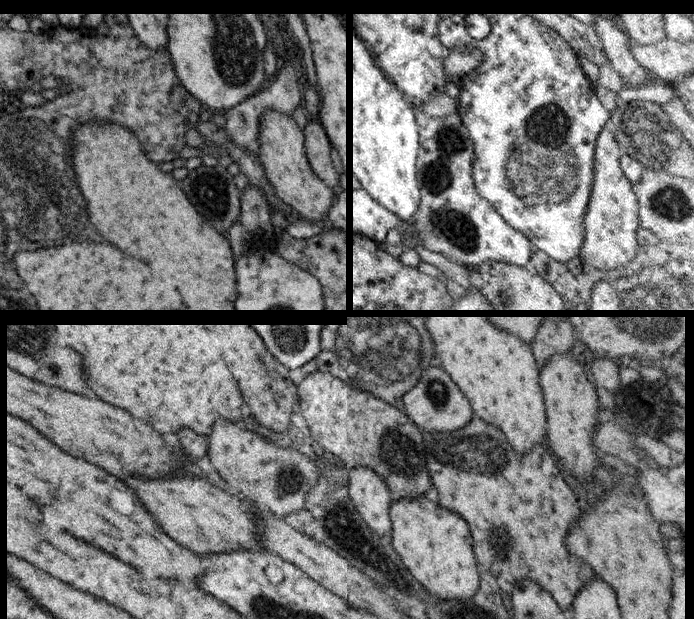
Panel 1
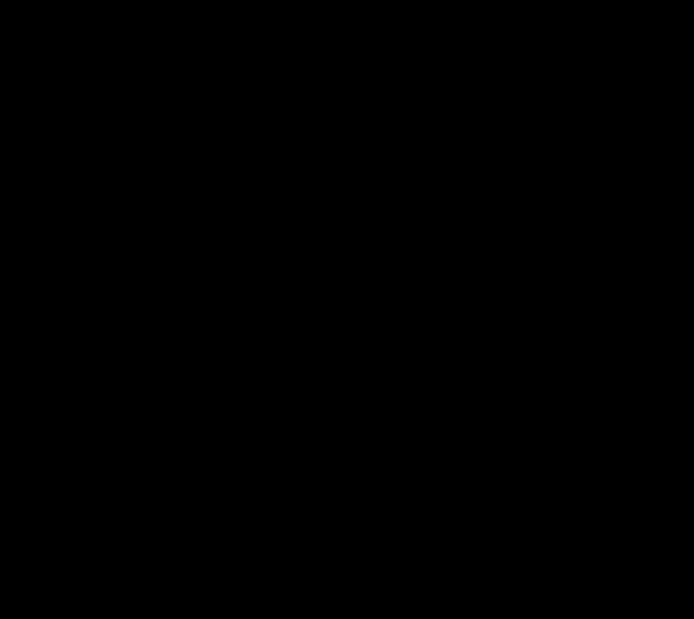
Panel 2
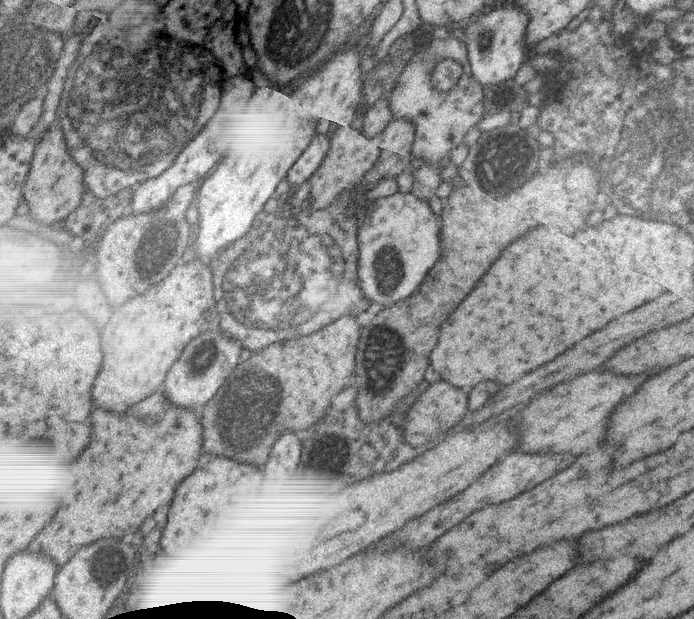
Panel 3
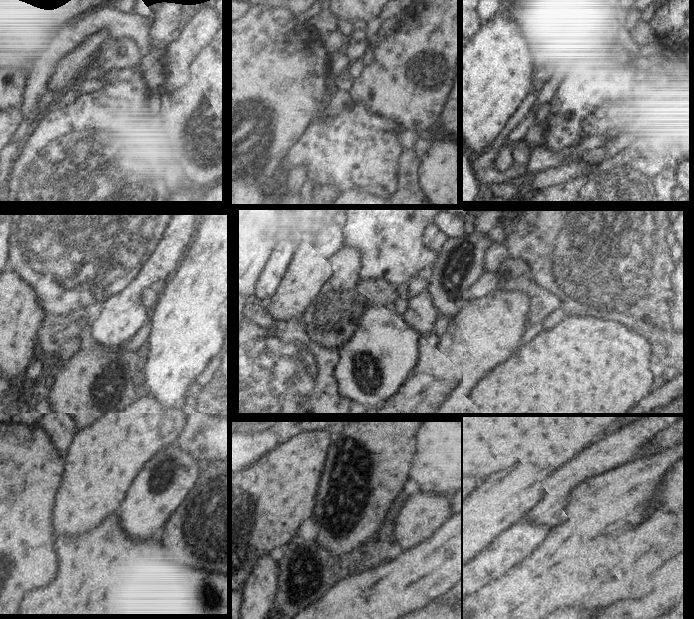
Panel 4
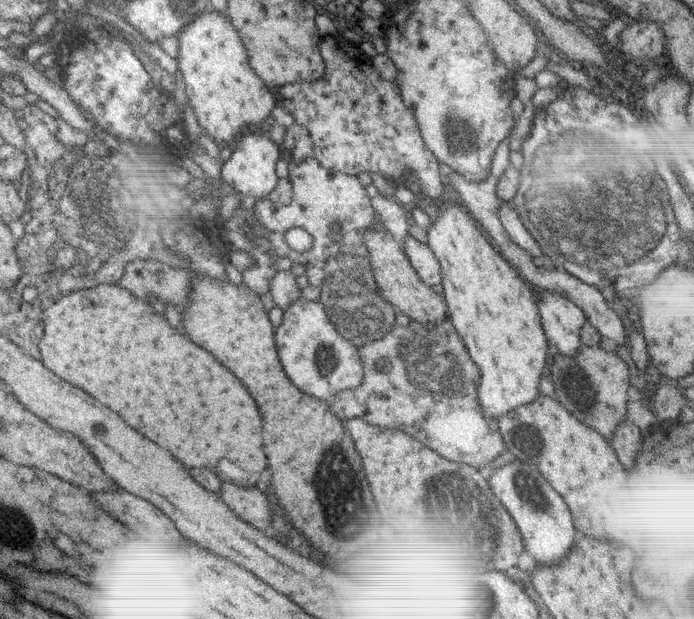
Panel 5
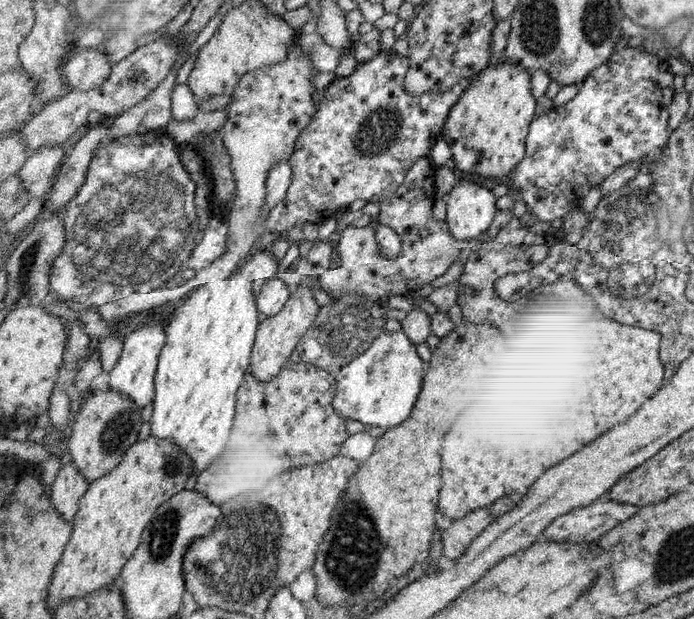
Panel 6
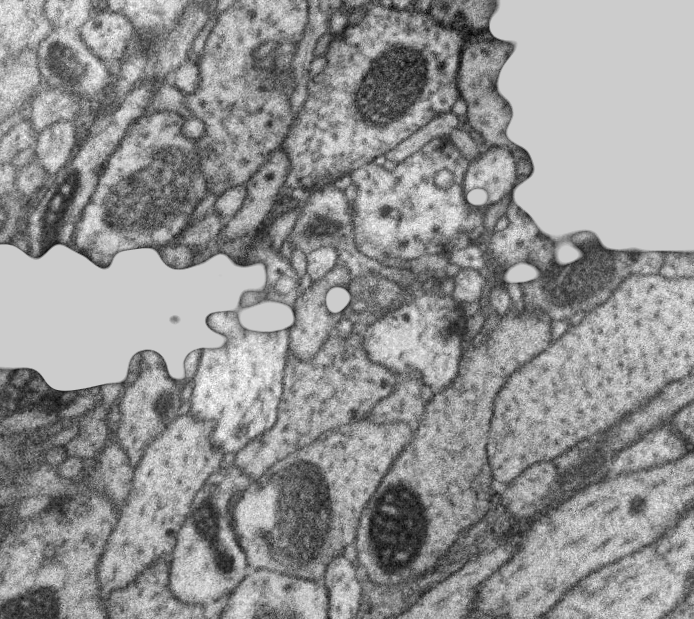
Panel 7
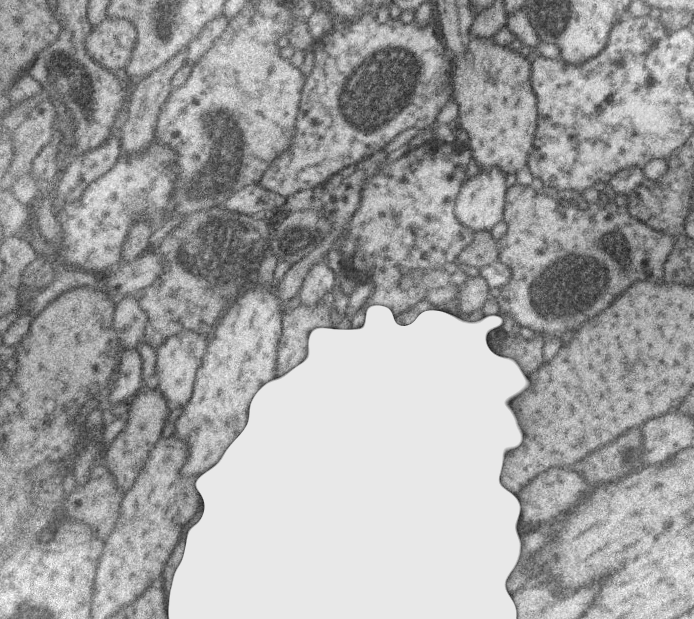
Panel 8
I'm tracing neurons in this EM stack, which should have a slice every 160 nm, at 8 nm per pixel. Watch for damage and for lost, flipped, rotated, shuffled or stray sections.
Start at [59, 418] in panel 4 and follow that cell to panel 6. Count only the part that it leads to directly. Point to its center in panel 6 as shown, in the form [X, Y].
[69, 486]

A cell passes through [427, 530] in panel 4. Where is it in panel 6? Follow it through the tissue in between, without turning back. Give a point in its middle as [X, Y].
[456, 538]

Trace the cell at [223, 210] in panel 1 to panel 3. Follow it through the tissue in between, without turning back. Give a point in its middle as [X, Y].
[499, 162]

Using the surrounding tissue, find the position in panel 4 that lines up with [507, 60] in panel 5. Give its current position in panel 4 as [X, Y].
[170, 66]

